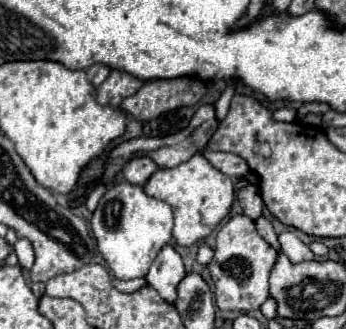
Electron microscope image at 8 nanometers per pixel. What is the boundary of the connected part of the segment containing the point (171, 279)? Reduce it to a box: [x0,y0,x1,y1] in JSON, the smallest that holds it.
[144,243,184,303]

